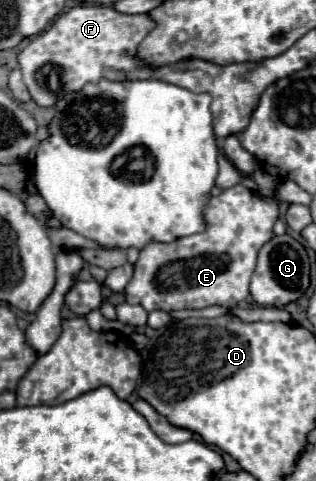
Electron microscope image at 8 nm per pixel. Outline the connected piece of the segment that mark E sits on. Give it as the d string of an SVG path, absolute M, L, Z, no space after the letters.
M236 184L224 190L220 196L212 196L206 208L206 224L208 228L196 236L180 238L172 244L148 244L148 248L140 250L140 258L134 264L134 276L124 290L128 304L140 304L144 310L182 310L182 308L206 308L212 304L220 304L226 308L242 302L250 292L248 284L256 268L258 250L274 236L272 226L278 220L278 202L266 202L252 190L242 184Z

